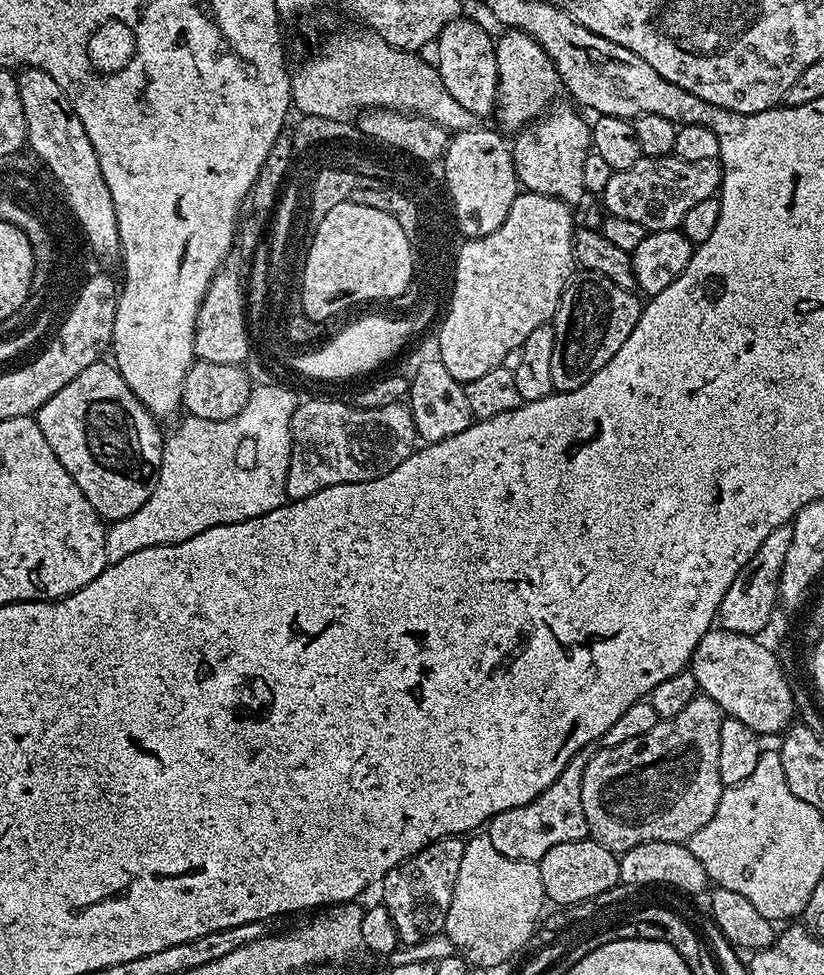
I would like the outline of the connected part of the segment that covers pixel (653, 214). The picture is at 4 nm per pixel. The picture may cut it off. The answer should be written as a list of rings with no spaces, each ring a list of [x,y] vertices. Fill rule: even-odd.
[[[676,155],[654,156],[641,158],[630,166],[630,170],[613,172],[606,190],[602,193],[602,200],[608,209],[607,215],[626,218],[627,221],[638,222],[638,225],[645,228],[646,232],[657,232],[658,230],[670,230],[679,228],[682,218],[691,210],[697,202],[717,195],[720,190],[720,166],[716,160],[706,162],[686,162],[680,160]]]

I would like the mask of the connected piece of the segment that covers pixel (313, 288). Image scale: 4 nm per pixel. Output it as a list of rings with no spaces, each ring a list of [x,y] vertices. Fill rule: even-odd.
[[[343,203],[334,206],[311,233],[303,276],[300,277],[301,306],[312,322],[328,320],[347,304],[363,300],[392,300],[403,297],[413,276],[414,253],[407,235],[394,216],[369,206]]]

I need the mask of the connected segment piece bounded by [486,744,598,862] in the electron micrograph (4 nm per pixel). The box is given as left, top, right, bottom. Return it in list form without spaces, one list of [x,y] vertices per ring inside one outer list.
[[[587,744],[566,762],[566,770],[558,774],[558,778],[538,798],[528,804],[506,810],[489,820],[486,835],[494,842],[494,850],[498,854],[506,854],[506,858],[515,860],[540,861],[546,850],[554,850],[554,846],[562,846],[562,842],[578,842],[589,839],[586,814],[582,814],[582,778],[592,755],[598,751],[596,744]]]

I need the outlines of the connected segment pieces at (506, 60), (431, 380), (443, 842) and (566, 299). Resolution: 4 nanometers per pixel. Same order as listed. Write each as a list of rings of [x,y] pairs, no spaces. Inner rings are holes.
[[[508,30],[503,34],[504,37],[496,40],[498,94],[494,120],[501,124],[501,129],[519,130],[527,128],[533,120],[539,120],[557,103],[556,95],[562,92],[562,85],[554,62],[537,40],[530,38],[530,34],[515,30]]]
[[[438,358],[422,361],[417,366],[416,373],[411,373],[406,403],[414,418],[417,437],[424,444],[454,438],[454,434],[462,434],[462,430],[466,430],[474,423],[464,385],[450,375],[450,370],[446,370],[446,366],[442,366]]]
[[[447,836],[418,850],[418,854],[403,860],[384,875],[382,903],[394,920],[401,945],[420,944],[431,936],[439,937],[443,933],[446,914],[450,914],[450,898],[454,894],[458,866],[462,866],[463,849],[464,840],[461,837]]]
[[[581,271],[573,275],[564,287],[556,315],[551,321],[554,330],[554,355],[550,361],[553,389],[558,392],[573,392],[578,390],[578,386],[586,386],[586,382],[590,382],[590,378],[594,378],[594,374],[598,374],[598,370],[602,370],[602,366],[606,366],[606,362],[610,362],[610,358],[614,358],[614,354],[622,350],[622,342],[630,338],[630,330],[634,330],[638,322],[641,307],[641,297],[635,291],[618,286],[618,282],[610,282],[610,278],[602,274]]]

